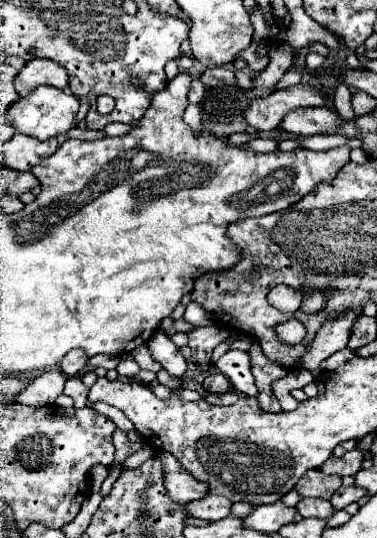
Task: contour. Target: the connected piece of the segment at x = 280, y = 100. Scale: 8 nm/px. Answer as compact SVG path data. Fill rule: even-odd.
M295 85L283 91L273 91L267 97L251 99L245 109L245 119L257 131L269 131L281 123L281 117L287 111L293 111L297 107L317 107L323 103L325 101L319 91L313 91L305 85Z

